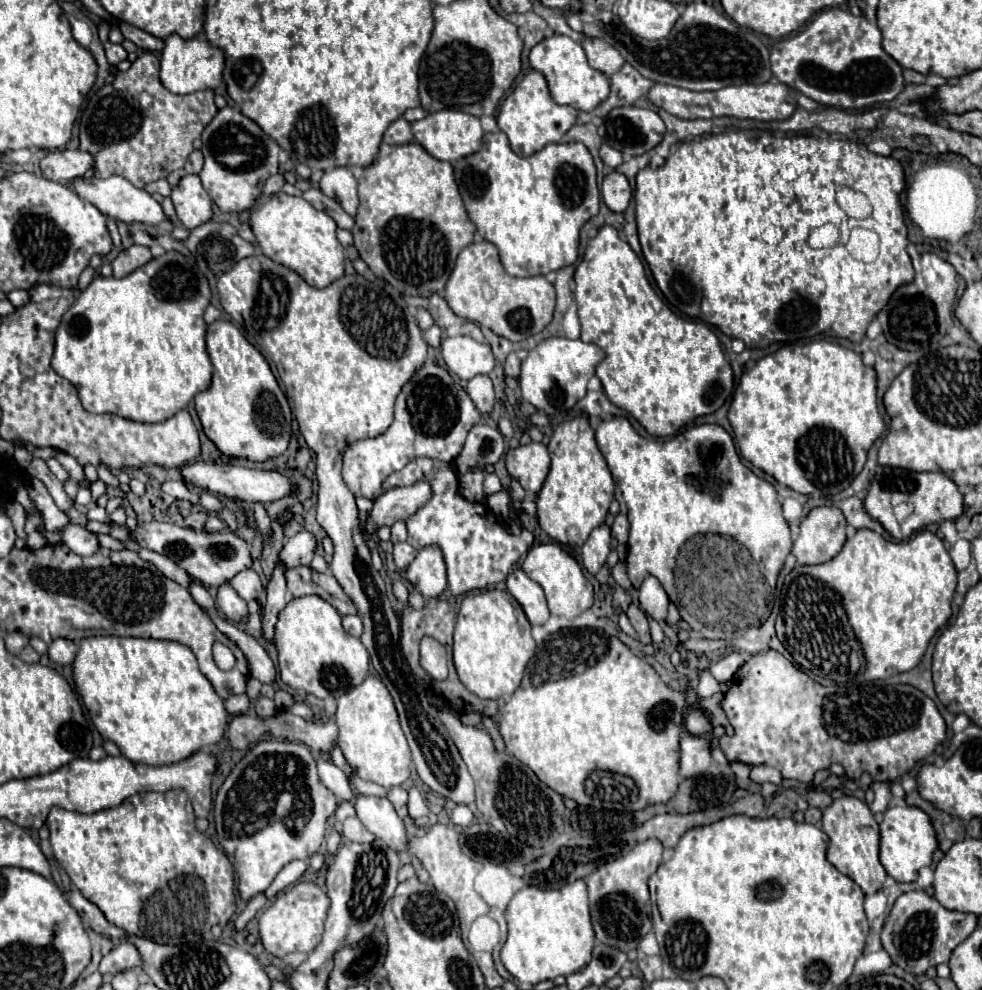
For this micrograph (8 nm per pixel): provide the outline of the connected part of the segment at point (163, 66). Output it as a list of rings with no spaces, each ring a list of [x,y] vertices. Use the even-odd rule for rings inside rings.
[[[170,34],[164,40],[160,52],[160,82],[174,94],[192,94],[196,90],[214,90],[222,82],[224,70],[224,52],[210,46],[206,40],[184,40],[178,34]]]

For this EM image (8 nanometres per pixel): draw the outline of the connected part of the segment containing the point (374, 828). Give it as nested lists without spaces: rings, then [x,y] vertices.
[[[358,796],[352,798],[358,818],[362,824],[380,840],[384,840],[392,850],[406,852],[410,838],[404,826],[404,820],[396,814],[392,802],[376,796]]]

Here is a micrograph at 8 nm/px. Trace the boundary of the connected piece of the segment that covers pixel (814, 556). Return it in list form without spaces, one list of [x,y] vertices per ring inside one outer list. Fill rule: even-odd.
[[[814,508],[800,524],[800,534],[792,546],[792,554],[798,564],[822,564],[834,558],[846,542],[846,520],[838,508]]]

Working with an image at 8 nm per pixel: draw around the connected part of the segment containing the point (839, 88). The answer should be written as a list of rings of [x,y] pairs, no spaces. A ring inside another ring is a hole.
[[[828,8],[796,36],[772,48],[772,72],[790,88],[836,108],[864,108],[894,100],[906,86],[902,66],[884,52],[878,26],[842,8]]]

